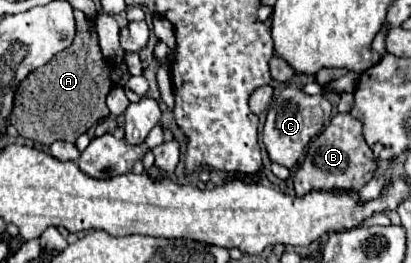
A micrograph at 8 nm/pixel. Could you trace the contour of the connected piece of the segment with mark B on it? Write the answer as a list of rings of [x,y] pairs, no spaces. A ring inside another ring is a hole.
[[[349,112],[333,116],[329,126],[309,144],[305,160],[295,170],[293,174],[295,192],[303,196],[311,190],[331,190],[331,188],[357,190],[365,186],[375,172],[375,156],[367,146],[361,130],[363,124],[357,118],[353,118]]]

